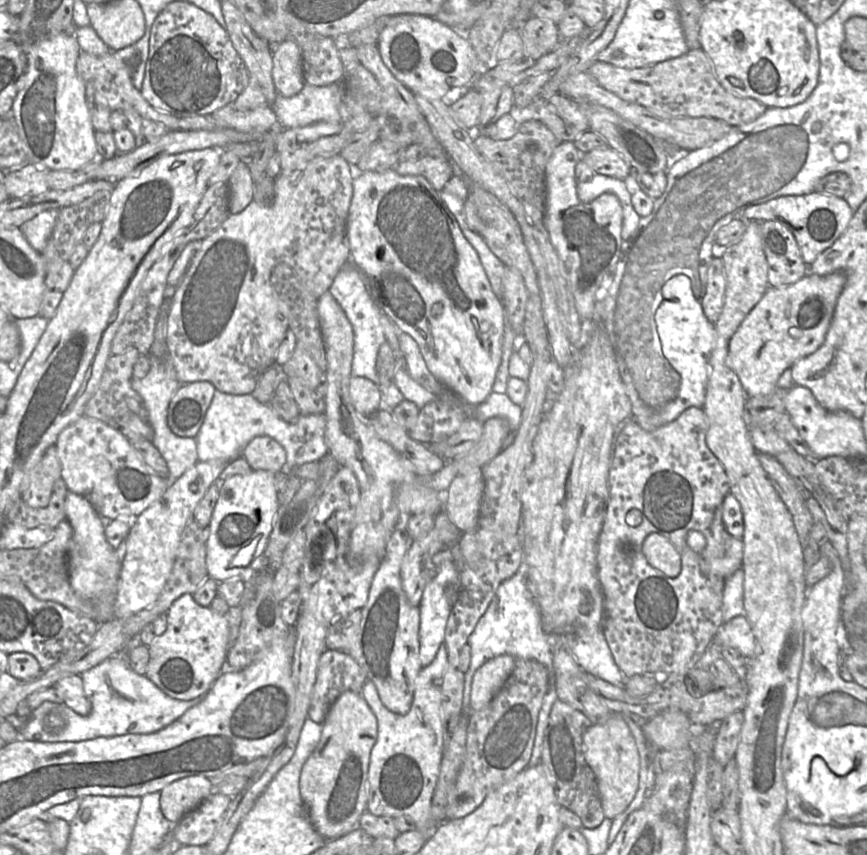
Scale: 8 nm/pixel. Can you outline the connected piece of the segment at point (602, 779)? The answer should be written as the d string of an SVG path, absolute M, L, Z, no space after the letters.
M612 714L604 722L592 724L583 734L583 752L596 776L604 815L614 819L628 808L639 784L639 751L624 716Z

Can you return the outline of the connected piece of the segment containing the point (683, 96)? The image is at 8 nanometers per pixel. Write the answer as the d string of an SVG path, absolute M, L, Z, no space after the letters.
M689 49L682 56L634 69L596 60L587 73L620 98L642 105L663 118L712 117L737 126L754 121L768 108L754 98L740 98L728 92L719 82L712 61L702 49Z

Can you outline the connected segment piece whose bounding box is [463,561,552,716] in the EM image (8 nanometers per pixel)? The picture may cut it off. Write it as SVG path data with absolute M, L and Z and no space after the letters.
M524 561L519 571L503 581L486 612L478 621L467 644L471 650L471 661L464 674L463 713L470 715L470 693L475 672L489 659L503 655L512 655L515 659L536 660L548 668L552 666L552 642L545 632L538 607L529 590L526 580Z

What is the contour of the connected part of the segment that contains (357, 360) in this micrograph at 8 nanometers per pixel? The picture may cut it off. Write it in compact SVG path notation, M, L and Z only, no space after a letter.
M351 256L345 265L336 274L328 291L344 310L354 332L354 353L351 368L352 377L363 377L370 379L376 384L380 378L376 370L376 358L380 347L385 342L390 344L393 351L394 361L398 364L404 358L399 339L393 331L393 325L389 318L377 307L370 296L368 283L362 280L361 273L350 264Z

